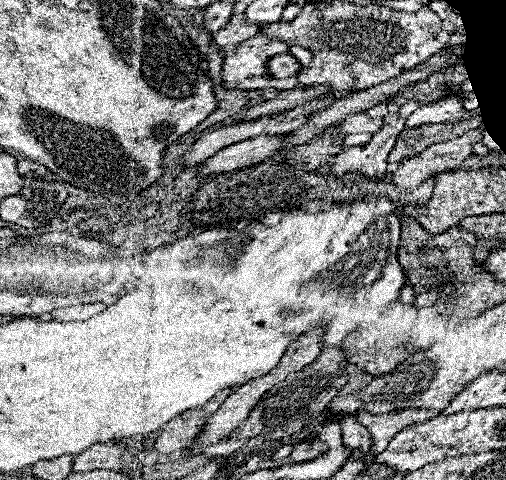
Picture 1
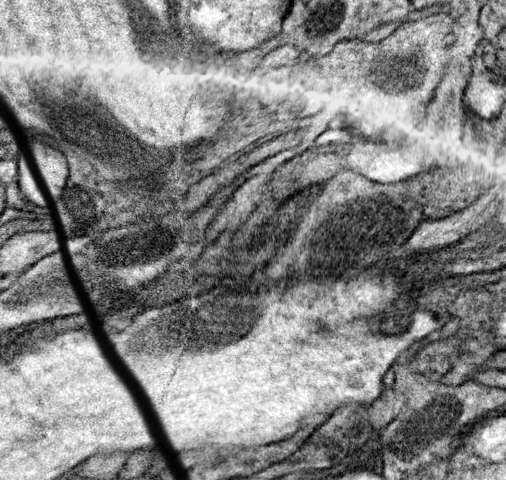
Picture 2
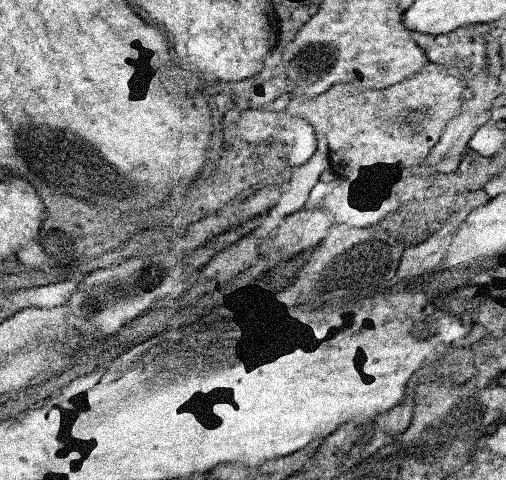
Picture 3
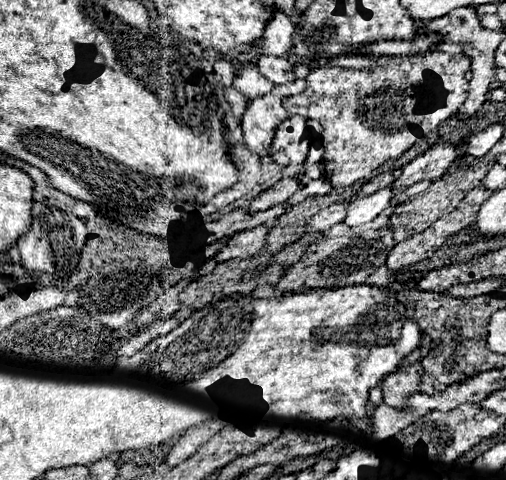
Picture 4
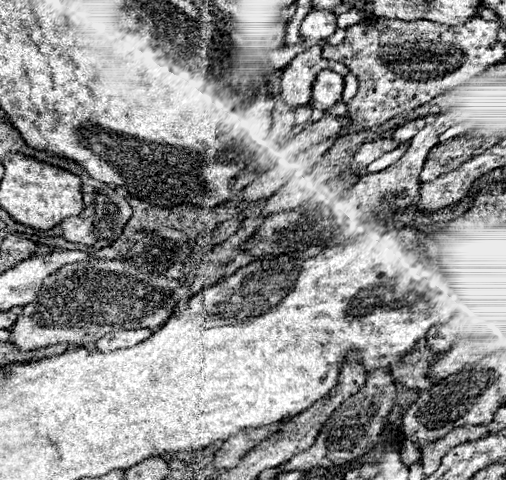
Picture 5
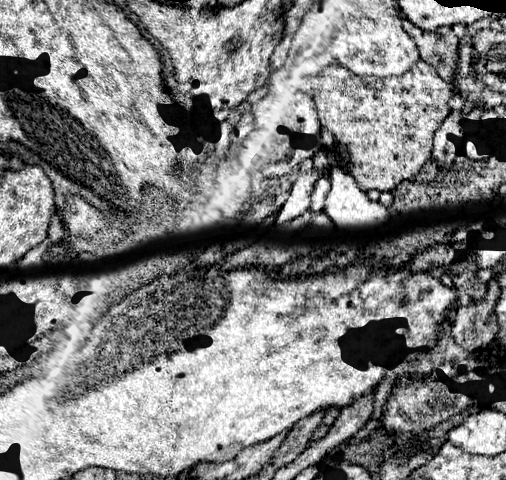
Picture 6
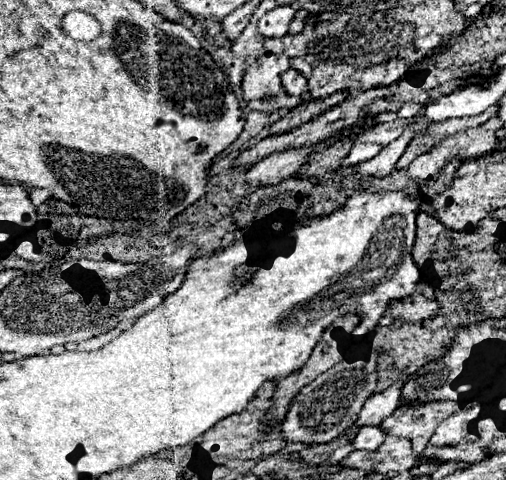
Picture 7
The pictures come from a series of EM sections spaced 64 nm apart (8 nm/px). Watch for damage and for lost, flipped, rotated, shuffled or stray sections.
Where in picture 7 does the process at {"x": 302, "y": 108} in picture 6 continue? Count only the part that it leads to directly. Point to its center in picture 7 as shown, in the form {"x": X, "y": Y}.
{"x": 293, "y": 81}

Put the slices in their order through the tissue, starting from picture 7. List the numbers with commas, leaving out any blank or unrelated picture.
7, 1, 5, 4, 2, 3, 6

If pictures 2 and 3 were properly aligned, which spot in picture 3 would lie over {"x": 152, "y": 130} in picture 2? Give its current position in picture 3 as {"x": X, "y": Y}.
{"x": 144, "y": 165}

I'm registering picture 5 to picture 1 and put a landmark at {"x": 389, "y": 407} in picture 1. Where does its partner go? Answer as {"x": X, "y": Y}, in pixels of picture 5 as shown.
{"x": 441, "y": 423}

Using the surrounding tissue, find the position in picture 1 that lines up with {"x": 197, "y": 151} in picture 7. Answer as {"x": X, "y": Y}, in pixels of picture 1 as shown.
{"x": 167, "y": 133}

